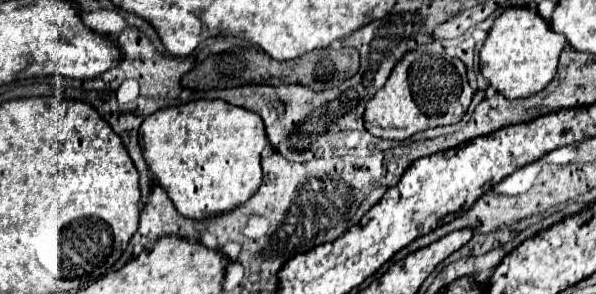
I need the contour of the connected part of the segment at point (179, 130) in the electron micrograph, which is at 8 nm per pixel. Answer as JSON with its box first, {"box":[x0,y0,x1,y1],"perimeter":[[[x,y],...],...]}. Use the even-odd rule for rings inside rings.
{"box":[142,99,268,221],"perimeter":[[[200,99],[166,107],[142,123],[142,153],[150,171],[172,199],[176,211],[204,221],[246,203],[262,185],[260,153],[268,145],[258,113],[222,99]]]}

